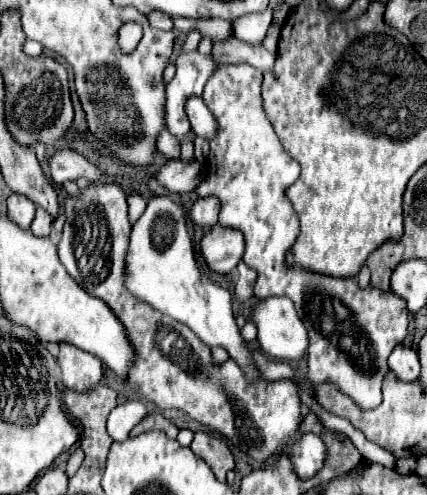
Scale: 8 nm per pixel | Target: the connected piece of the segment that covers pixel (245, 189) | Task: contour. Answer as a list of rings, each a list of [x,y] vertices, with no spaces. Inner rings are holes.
[[[238,63],[238,79],[236,79],[232,65],[222,65],[208,79],[202,99],[206,107],[212,111],[212,115],[216,117],[218,131],[216,131],[216,137],[210,141],[210,155],[206,159],[206,175],[202,177],[202,181],[198,183],[194,191],[198,197],[210,197],[210,195],[218,197],[222,203],[218,223],[244,233],[244,239],[246,239],[244,263],[258,273],[258,279],[254,285],[254,297],[258,301],[264,301],[272,295],[282,295],[294,301],[298,317],[304,321],[308,329],[308,337],[312,337],[312,349],[308,349],[308,357],[306,357],[308,359],[308,383],[310,385],[332,383],[340,393],[348,395],[362,411],[376,409],[382,403],[382,381],[390,371],[388,355],[408,335],[410,311],[406,309],[406,303],[396,293],[384,293],[372,285],[368,285],[366,289],[360,289],[356,285],[356,279],[334,279],[334,277],[316,275],[316,273],[310,273],[298,267],[284,265],[284,253],[298,237],[298,217],[290,201],[284,197],[284,191],[300,175],[300,165],[284,151],[270,121],[264,115],[260,85],[262,85],[262,71],[248,63]]]

